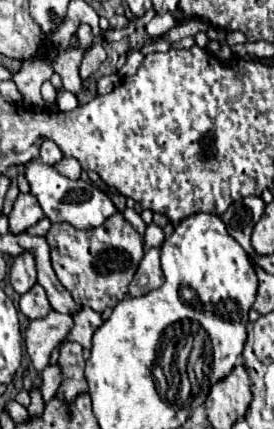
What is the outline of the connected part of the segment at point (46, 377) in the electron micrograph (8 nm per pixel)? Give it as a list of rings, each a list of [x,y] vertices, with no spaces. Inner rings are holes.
[[[59,364],[45,366],[43,372],[41,372],[41,388],[39,388],[45,402],[49,402],[55,396],[59,384],[61,384],[61,368],[59,368]]]

